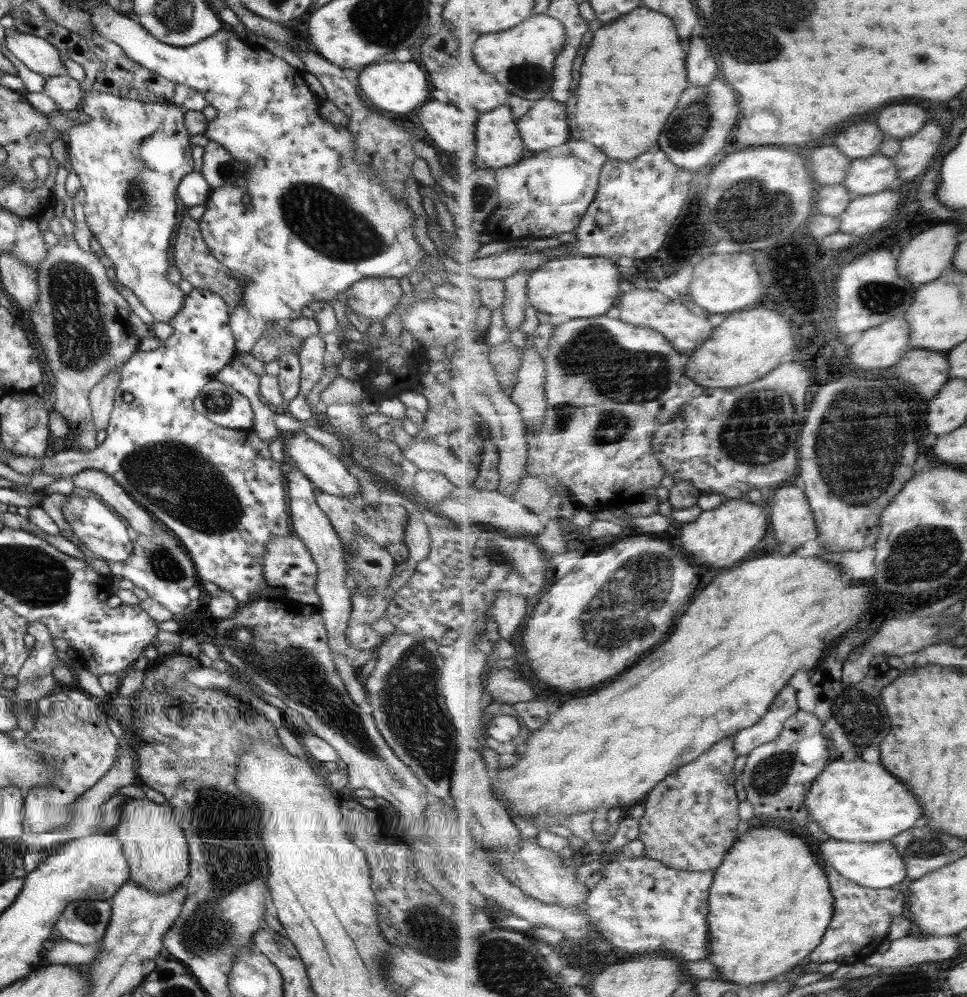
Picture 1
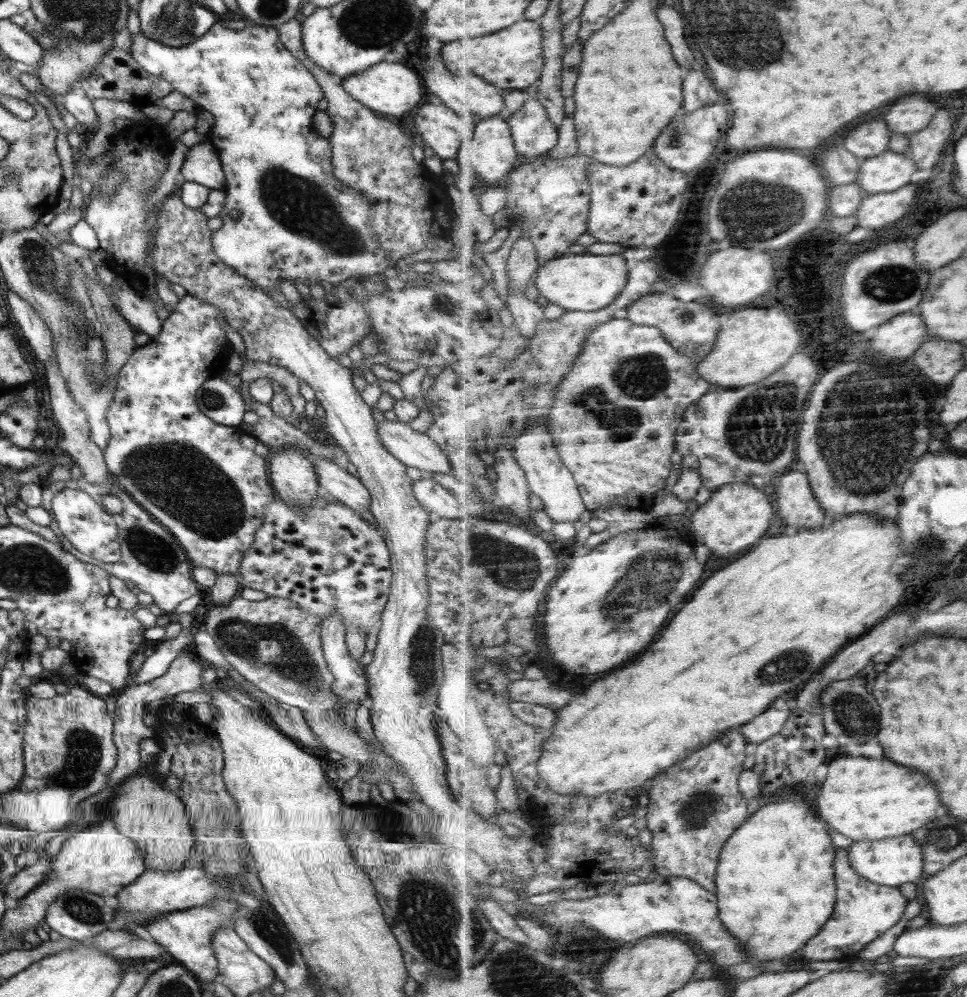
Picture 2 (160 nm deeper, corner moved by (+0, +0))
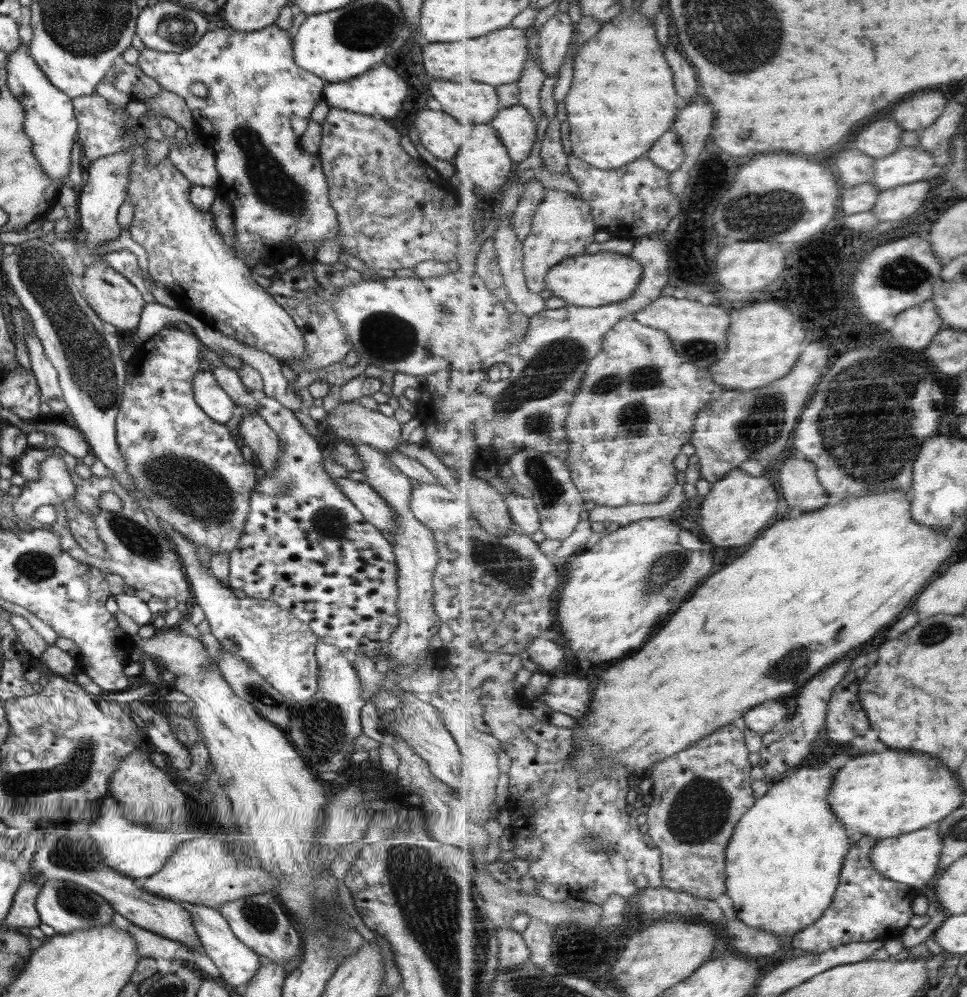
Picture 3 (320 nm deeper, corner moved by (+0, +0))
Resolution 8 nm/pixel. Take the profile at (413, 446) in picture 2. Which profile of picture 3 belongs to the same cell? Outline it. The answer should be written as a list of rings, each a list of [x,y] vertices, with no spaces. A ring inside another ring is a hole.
[[[354,399],[340,403],[331,411],[328,424],[339,438],[367,444],[386,455],[398,451],[398,444],[407,444],[400,438],[402,424],[378,409],[365,408]]]

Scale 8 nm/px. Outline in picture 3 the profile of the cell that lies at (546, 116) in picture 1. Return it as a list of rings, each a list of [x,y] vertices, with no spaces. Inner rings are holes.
[[[527,106],[505,107],[491,124],[500,133],[517,164],[530,158],[538,142],[538,123]]]

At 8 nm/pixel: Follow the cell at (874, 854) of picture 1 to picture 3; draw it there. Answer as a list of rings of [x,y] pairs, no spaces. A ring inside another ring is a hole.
[[[937,827],[915,831],[897,838],[880,840],[879,846],[873,852],[874,868],[890,880],[911,884],[917,889],[928,886],[929,880],[934,880],[940,870],[940,860],[944,852],[944,840]]]

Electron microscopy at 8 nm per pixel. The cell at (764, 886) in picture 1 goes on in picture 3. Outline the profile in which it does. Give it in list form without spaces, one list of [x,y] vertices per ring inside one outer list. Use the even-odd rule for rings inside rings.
[[[826,763],[788,772],[740,821],[727,850],[727,894],[733,899],[737,918],[752,924],[752,928],[773,932],[779,939],[794,938],[800,930],[811,927],[825,916],[828,907],[835,902],[842,883],[844,862],[853,847],[850,840],[853,833],[838,818],[828,800],[837,774],[839,768],[832,769]]]

